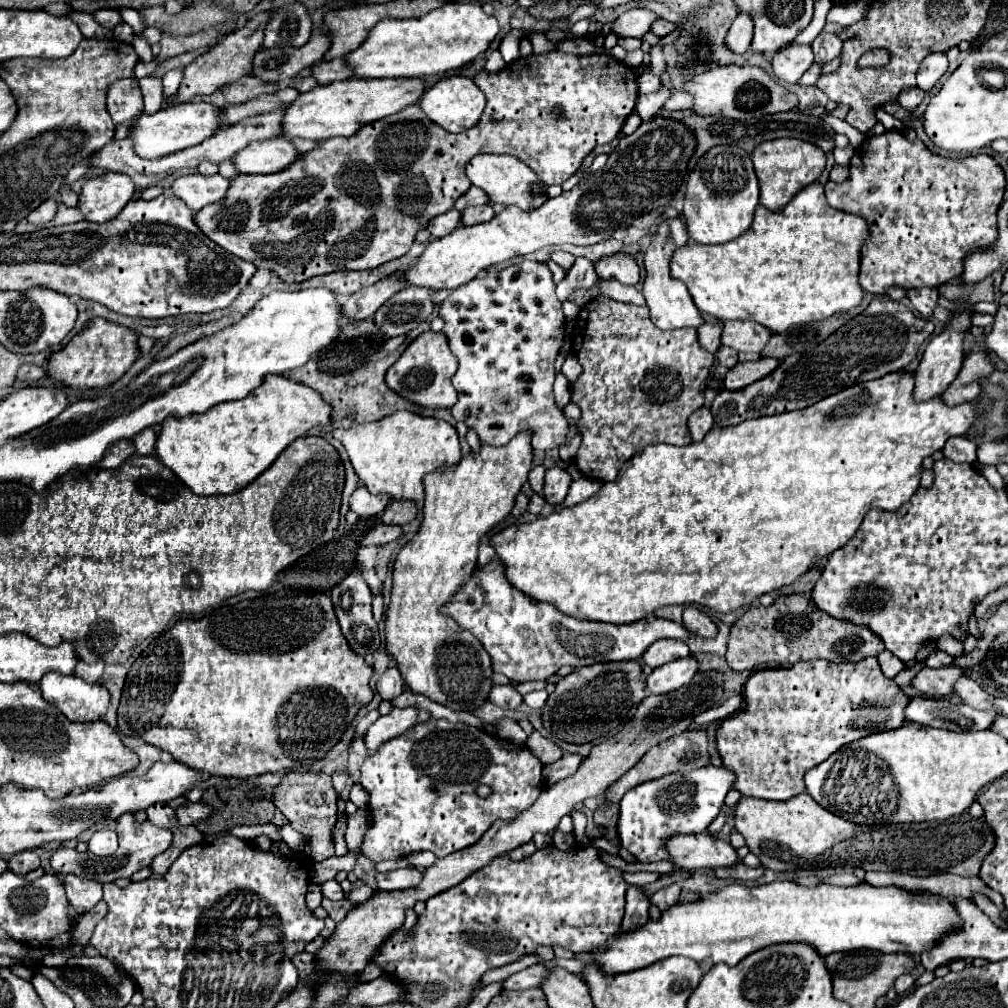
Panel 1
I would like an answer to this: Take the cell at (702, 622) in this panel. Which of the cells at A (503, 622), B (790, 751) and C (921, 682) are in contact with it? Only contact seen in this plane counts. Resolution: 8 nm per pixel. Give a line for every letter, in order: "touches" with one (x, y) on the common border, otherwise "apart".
A: touches (686, 628)
B: apart
C: apart

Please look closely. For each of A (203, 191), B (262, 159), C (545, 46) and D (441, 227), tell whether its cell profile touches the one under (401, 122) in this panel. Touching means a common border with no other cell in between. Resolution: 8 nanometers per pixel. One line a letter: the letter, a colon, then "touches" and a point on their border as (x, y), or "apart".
A: touches (216, 202)
B: touches (275, 172)
C: touches (544, 52)
D: touches (436, 215)

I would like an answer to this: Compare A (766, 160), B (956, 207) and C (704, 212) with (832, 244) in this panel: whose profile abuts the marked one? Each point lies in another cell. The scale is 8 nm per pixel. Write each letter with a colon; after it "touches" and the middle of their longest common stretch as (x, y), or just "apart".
A: touches (789, 202)
B: touches (863, 240)
C: touches (733, 238)

